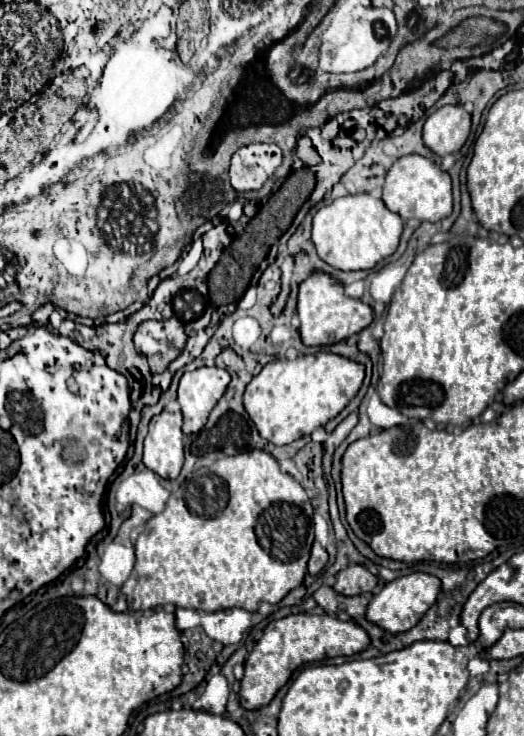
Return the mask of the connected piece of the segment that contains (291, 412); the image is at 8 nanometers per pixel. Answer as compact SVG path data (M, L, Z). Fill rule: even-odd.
M323 350L295 360L275 360L249 382L243 396L245 410L265 440L275 446L291 444L335 418L359 392L363 376L363 364Z

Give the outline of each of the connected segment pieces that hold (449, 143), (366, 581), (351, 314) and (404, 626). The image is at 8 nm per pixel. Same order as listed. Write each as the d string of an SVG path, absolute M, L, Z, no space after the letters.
M455 104L443 106L431 114L423 126L425 144L439 156L459 152L471 132L471 114Z
M355 564L355 566L347 566L337 574L337 582L333 588L343 596L357 596L363 592L371 592L377 582L379 578L375 574L371 574L365 566Z
M313 270L299 284L299 304L297 314L301 320L301 340L307 346L327 346L341 340L347 340L351 334L361 332L373 322L373 308L363 304L357 298L349 298L343 290L343 284L329 272Z
M413 572L407 576L401 576L393 582L389 582L379 594L373 596L371 604L367 606L367 620L375 622L377 626L381 626L387 632L399 634L399 632L407 632L411 630L421 616L435 604L437 596L441 590L441 580L433 574L427 572Z

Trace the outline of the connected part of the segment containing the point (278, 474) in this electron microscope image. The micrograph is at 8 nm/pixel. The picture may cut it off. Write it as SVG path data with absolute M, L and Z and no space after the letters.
M251 450L247 454L221 458L193 472L193 476L171 494L165 510L145 522L135 540L137 562L121 592L127 596L129 608L141 612L165 604L205 612L235 606L257 612L261 602L277 604L303 582L315 540L311 520L313 506L305 488L291 474L281 472L279 462L271 454Z

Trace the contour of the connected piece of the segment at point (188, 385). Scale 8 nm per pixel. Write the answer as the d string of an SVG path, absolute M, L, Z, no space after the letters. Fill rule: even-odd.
M203 366L193 372L185 372L179 382L179 404L183 410L183 432L199 432L209 412L229 386L229 372L217 366Z

